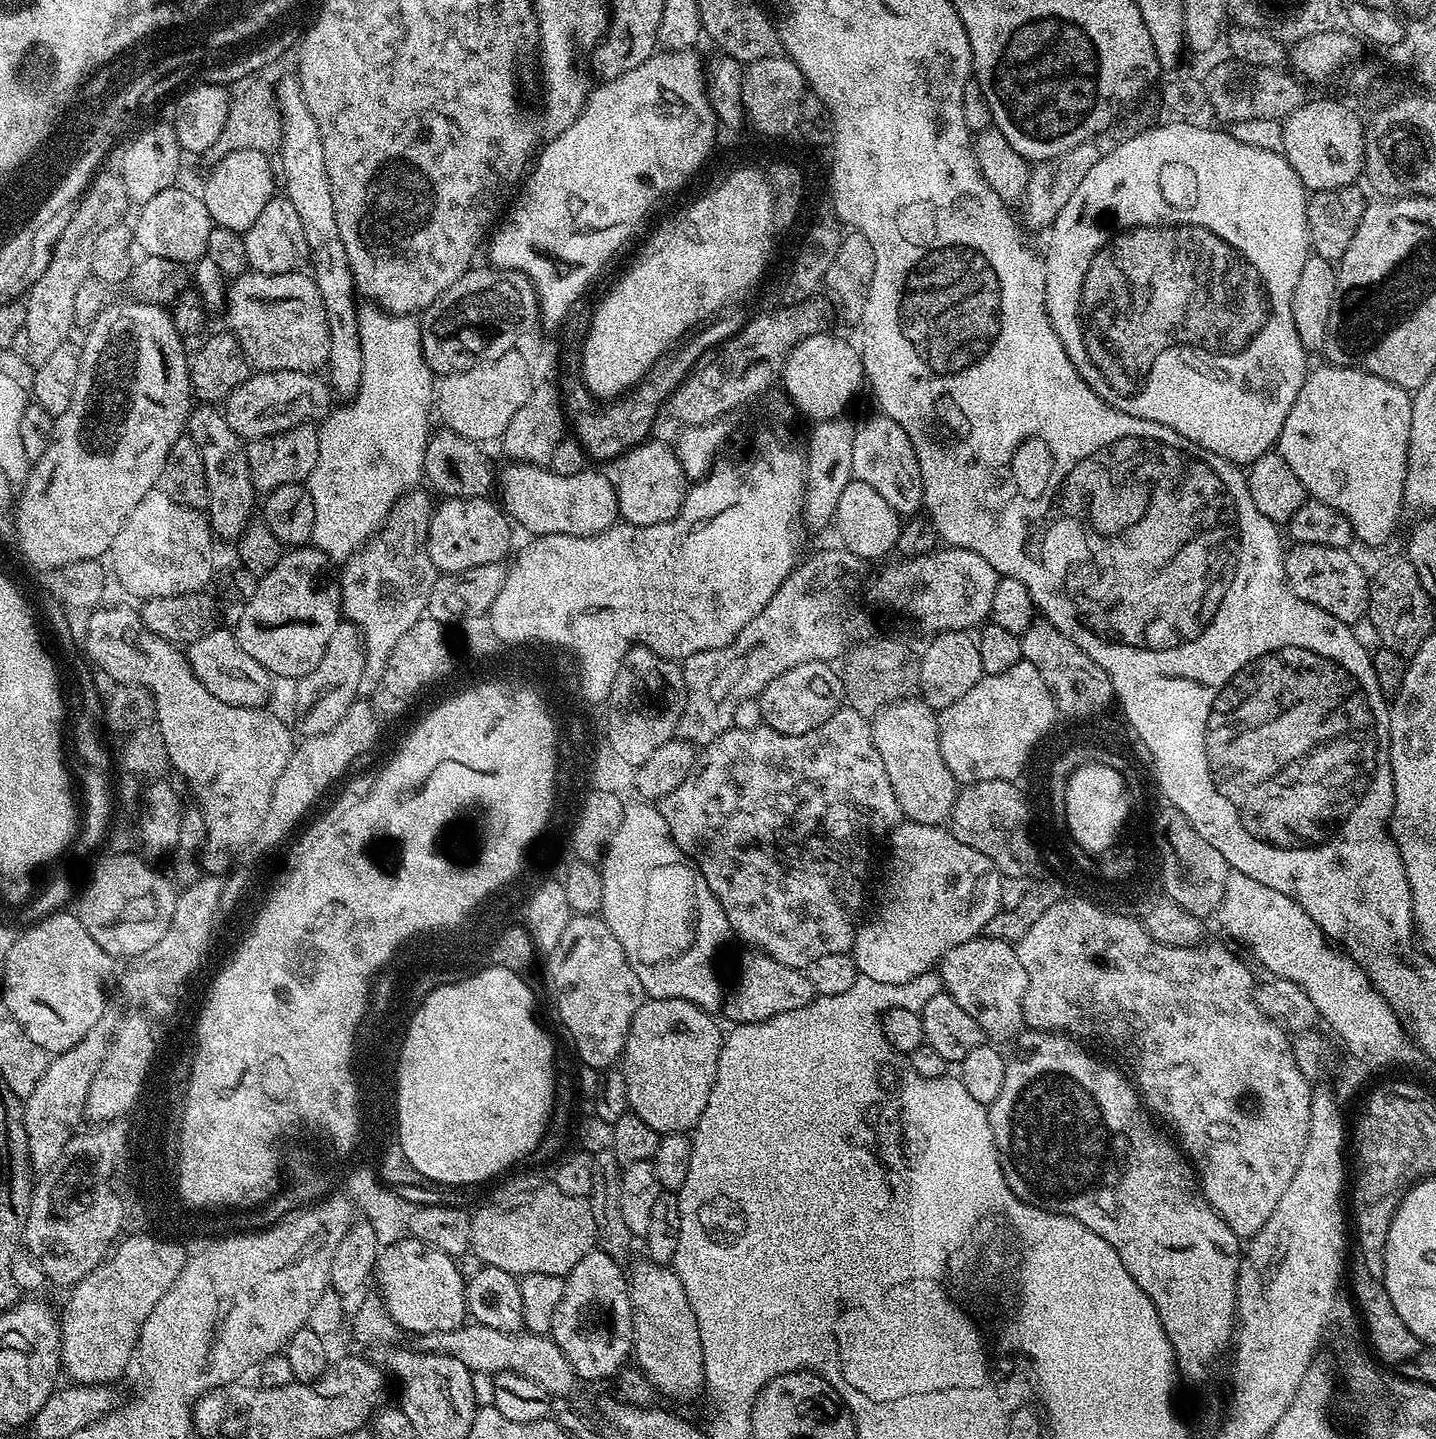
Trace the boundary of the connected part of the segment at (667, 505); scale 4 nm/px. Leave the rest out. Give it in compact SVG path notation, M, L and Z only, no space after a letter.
M649 439L624 452L619 457L618 464L620 469L614 475L616 497L620 516L627 523L654 526L672 520L680 513L690 482L673 445L671 448L660 440Z

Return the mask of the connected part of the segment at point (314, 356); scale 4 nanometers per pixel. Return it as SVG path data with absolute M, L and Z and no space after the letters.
M249 270L227 285L227 327L236 336L253 369L312 374L327 365L330 326L327 324L326 307L313 277L304 274L300 270L286 274L262 274Z

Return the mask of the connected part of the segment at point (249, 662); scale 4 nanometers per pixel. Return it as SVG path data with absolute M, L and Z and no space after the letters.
M220 626L213 628L201 639L189 645L186 655L195 676L220 702L226 702L235 708L258 708L267 705L274 683L273 677L238 645L235 633L231 629L226 630Z

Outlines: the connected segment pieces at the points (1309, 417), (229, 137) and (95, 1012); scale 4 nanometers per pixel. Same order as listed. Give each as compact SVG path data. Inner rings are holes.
M1313 367L1305 375L1298 398L1290 406L1290 414L1286 414L1278 451L1290 470L1298 474L1298 482L1302 482L1311 499L1334 506L1348 519L1359 543L1361 540L1376 548L1391 538L1404 501L1412 396L1409 389L1394 386L1363 368L1323 367Z
M255 74L242 77L230 84L228 93L228 113L226 126L218 134L218 142L210 149L213 157L219 158L238 150L258 150L268 154L279 149L283 138L283 119L280 117L279 104L276 101L276 89L273 81L263 80L263 75Z
M61 910L51 916L45 916L35 921L33 928L28 928L23 933L17 935L16 941L10 946L10 954L6 958L6 966L2 969L4 976L4 1004L8 1007L7 1015L11 1019L17 1020L26 1030L26 1034L30 1034L30 1038L34 1042L38 1042L38 1046L42 1046L50 1054L57 1054L70 1050L75 1044L90 1031L91 1028L100 1024L99 1020L104 1016L104 979L112 972L113 957L106 954L106 950L102 950L102 946L98 946L98 942L94 942L94 938L90 938L90 934L86 930L86 926L82 926L82 922L71 911Z

